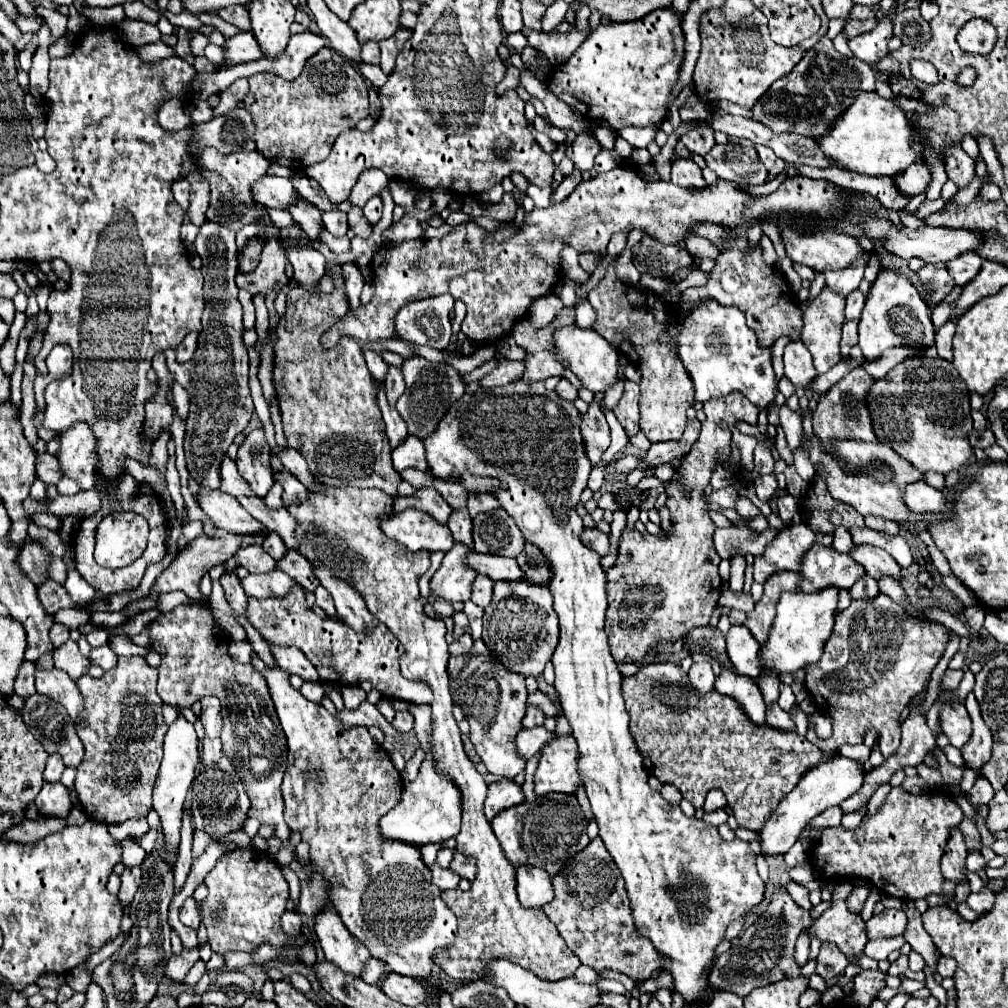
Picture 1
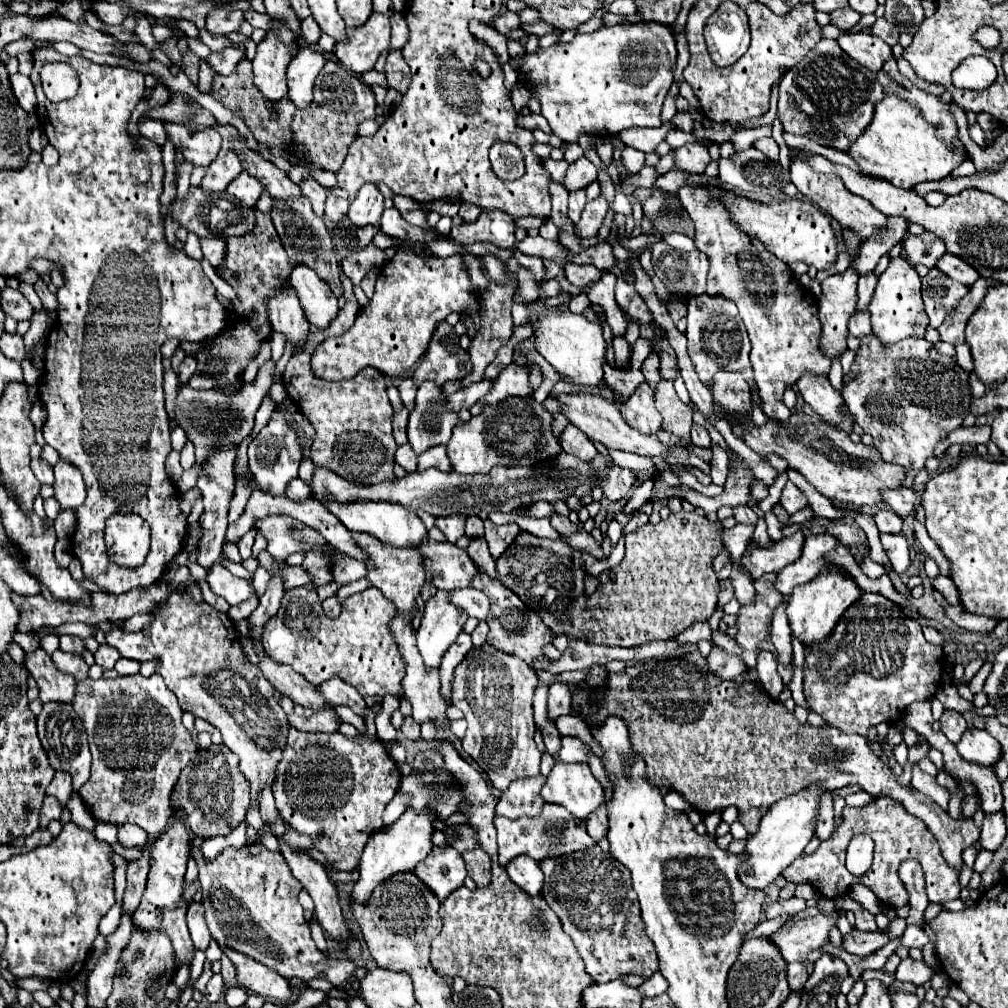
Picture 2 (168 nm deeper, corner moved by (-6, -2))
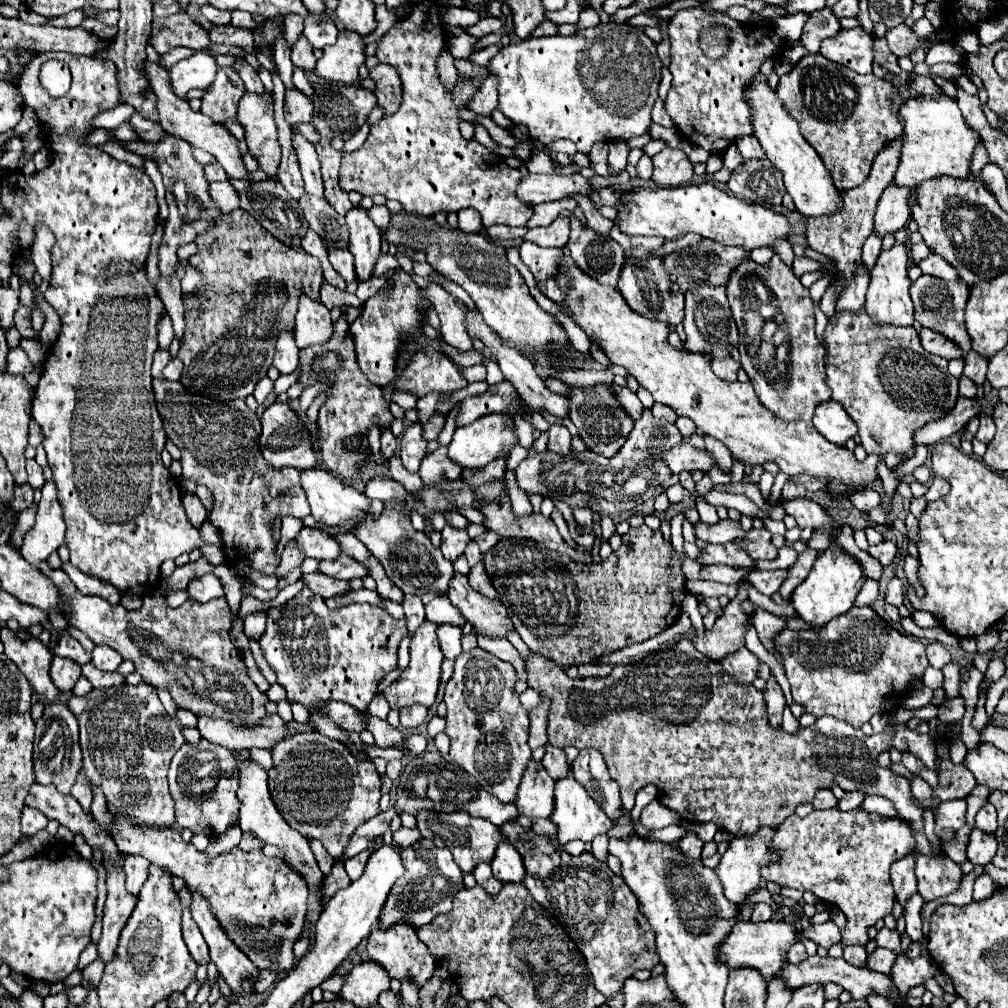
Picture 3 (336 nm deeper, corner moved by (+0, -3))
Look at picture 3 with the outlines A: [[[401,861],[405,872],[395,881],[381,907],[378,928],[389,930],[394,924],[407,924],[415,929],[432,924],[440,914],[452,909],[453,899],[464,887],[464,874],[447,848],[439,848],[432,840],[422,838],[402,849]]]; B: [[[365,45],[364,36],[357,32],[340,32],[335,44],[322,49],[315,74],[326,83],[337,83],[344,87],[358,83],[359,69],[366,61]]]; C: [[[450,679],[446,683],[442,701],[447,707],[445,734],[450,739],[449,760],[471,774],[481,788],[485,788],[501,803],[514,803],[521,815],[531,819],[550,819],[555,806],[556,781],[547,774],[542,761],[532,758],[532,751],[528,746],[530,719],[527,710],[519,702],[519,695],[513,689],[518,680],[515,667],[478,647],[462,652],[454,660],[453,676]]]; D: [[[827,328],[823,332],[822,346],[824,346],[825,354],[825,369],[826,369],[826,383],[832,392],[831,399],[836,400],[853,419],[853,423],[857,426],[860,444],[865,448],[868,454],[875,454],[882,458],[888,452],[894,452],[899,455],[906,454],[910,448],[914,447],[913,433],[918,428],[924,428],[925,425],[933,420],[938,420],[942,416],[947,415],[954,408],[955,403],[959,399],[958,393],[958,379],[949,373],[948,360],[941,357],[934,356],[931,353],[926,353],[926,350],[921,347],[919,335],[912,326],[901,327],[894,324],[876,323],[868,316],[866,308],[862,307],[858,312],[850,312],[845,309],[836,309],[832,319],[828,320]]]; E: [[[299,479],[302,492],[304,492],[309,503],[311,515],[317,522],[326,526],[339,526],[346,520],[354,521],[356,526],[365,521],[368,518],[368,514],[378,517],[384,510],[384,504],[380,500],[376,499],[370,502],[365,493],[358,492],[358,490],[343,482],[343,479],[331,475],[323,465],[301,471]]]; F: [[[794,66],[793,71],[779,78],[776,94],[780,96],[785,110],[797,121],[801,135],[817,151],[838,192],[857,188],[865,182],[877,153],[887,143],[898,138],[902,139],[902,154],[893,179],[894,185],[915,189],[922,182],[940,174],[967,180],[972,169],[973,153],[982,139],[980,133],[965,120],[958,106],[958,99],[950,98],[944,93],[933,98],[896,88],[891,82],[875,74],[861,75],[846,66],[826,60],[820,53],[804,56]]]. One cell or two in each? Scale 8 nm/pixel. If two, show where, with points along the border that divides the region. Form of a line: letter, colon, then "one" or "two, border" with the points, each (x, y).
A: one
B: one
C: two, border (531, 757), (522, 774), (514, 802)
D: one
E: one
F: two, border (922, 96), (909, 98), (899, 107), (899, 121), (903, 125), (900, 137)

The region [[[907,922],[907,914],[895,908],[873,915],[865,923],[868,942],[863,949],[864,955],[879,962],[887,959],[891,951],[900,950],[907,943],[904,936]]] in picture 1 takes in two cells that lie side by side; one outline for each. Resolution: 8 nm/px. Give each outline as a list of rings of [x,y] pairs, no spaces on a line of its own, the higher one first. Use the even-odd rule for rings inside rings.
[[[885,909],[885,911],[873,915],[866,921],[866,934],[868,940],[880,940],[883,938],[892,938],[904,936],[907,928],[907,914],[899,909]]]
[[[905,936],[883,938],[874,941],[868,940],[863,952],[867,957],[871,957],[871,959],[875,959],[879,962],[883,959],[887,959],[891,951],[895,951],[896,949],[900,950],[905,943],[907,943]]]

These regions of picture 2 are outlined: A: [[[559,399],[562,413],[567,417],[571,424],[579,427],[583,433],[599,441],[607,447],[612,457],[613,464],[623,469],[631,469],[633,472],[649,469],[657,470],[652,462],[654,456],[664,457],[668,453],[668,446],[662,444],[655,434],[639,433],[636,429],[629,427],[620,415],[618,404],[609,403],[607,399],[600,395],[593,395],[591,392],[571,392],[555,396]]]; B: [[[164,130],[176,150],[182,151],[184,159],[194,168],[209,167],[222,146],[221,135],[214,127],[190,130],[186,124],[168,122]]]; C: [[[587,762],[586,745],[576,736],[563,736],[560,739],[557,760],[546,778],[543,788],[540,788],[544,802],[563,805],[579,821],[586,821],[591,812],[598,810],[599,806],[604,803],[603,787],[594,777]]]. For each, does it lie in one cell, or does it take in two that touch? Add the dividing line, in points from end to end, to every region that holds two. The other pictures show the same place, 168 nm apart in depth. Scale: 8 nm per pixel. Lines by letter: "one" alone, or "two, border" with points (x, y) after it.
A: two, border (607, 449), (619, 448), (650, 458)
B: one
C: two, border (557, 759), (565, 762), (586, 762)

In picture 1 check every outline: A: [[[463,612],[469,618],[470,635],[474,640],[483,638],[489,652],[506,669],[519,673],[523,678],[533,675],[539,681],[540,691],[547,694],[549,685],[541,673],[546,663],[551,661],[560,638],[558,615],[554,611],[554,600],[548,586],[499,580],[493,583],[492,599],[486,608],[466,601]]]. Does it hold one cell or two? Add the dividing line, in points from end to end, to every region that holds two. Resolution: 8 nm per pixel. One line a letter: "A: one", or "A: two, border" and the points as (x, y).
A: two, border (484, 608), (481, 618), (482, 637)

